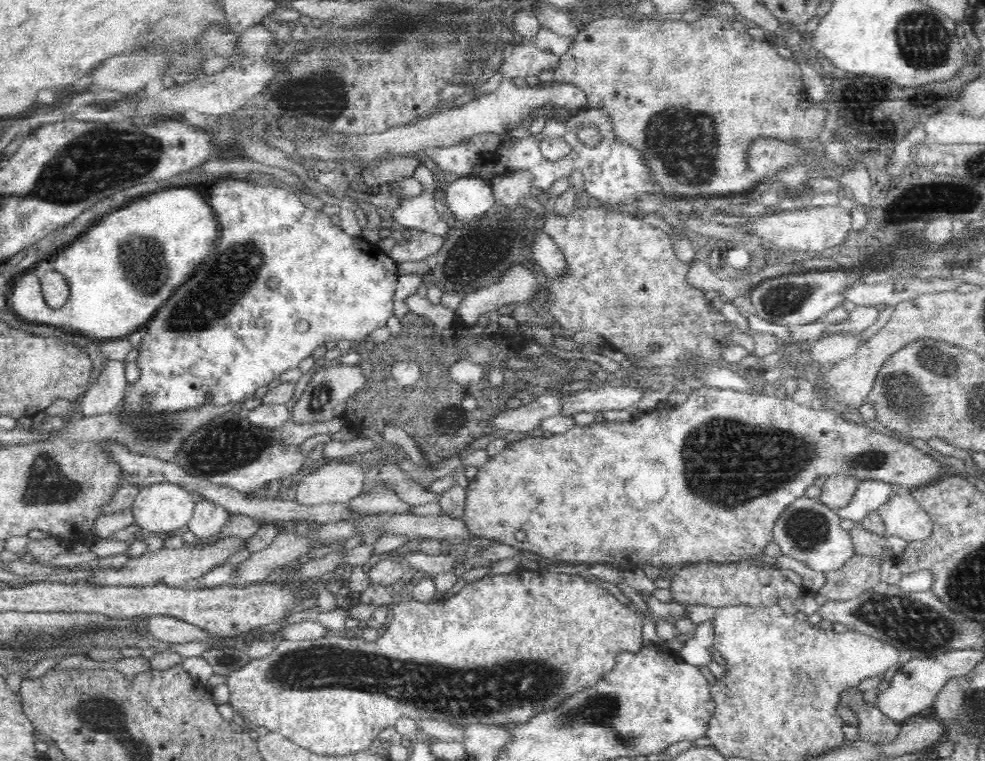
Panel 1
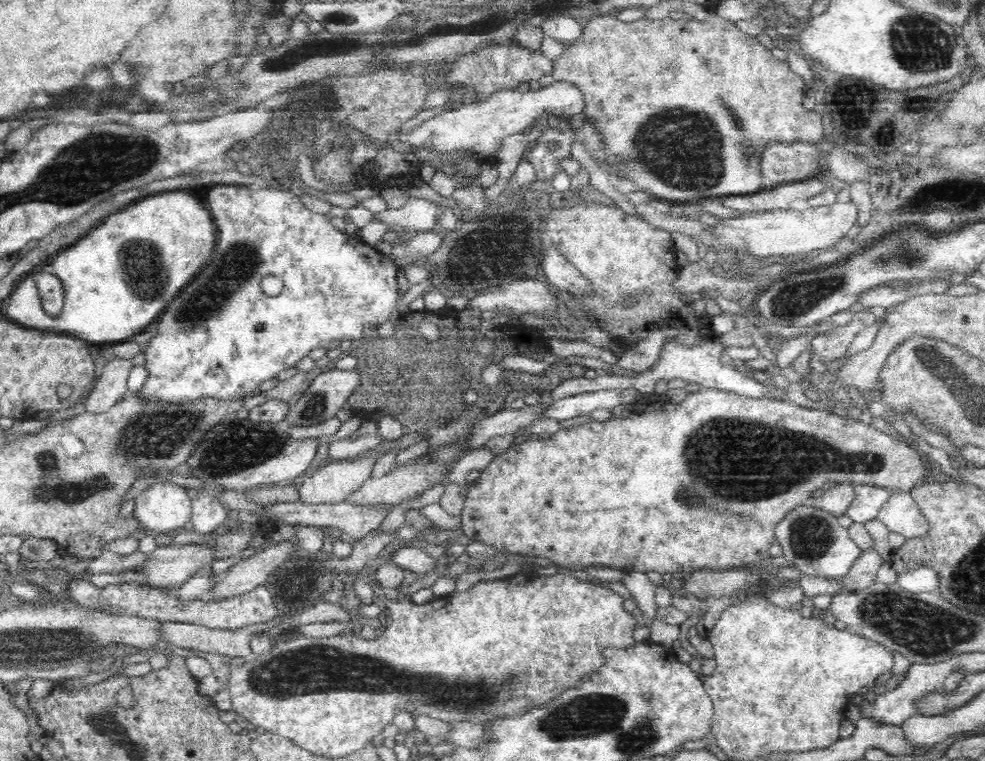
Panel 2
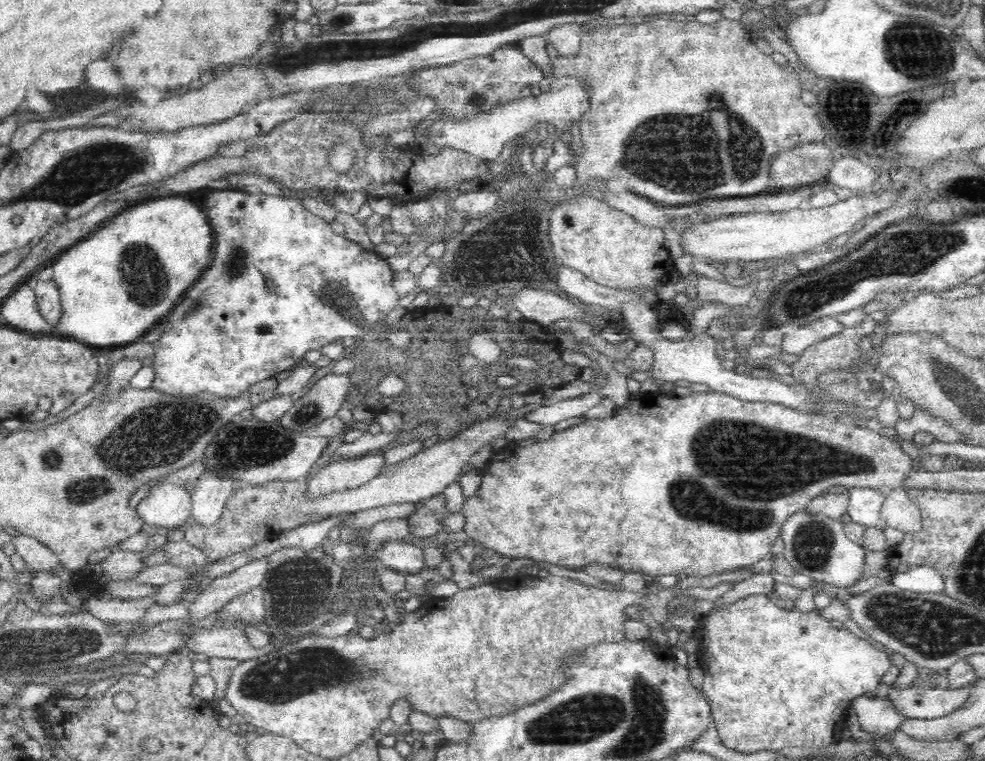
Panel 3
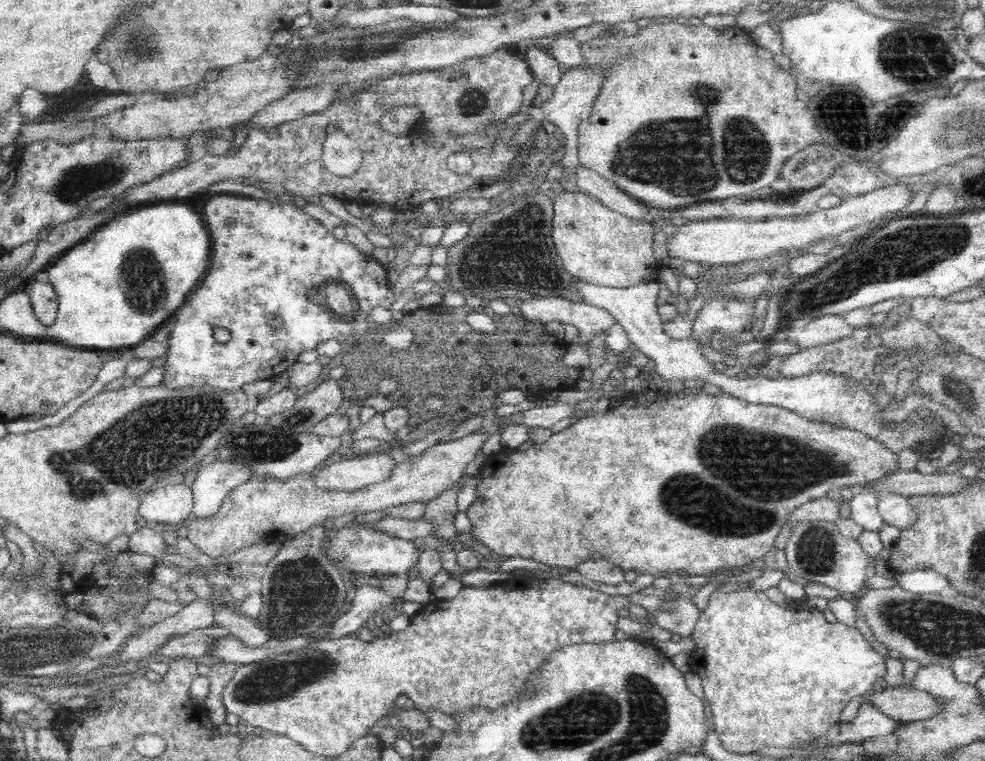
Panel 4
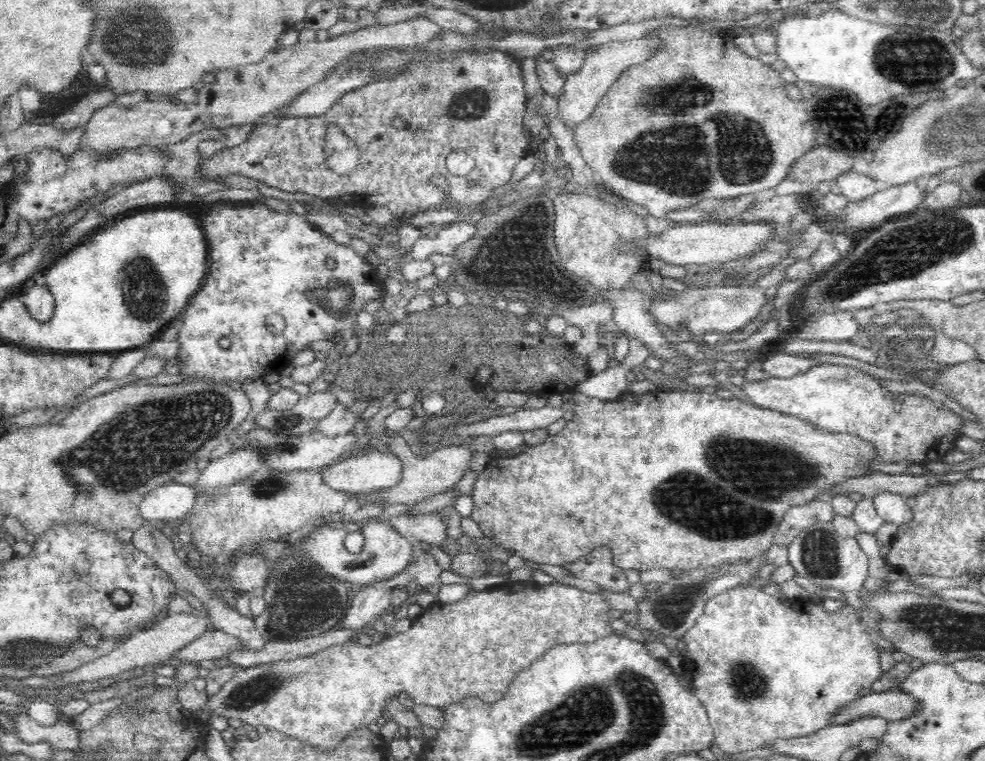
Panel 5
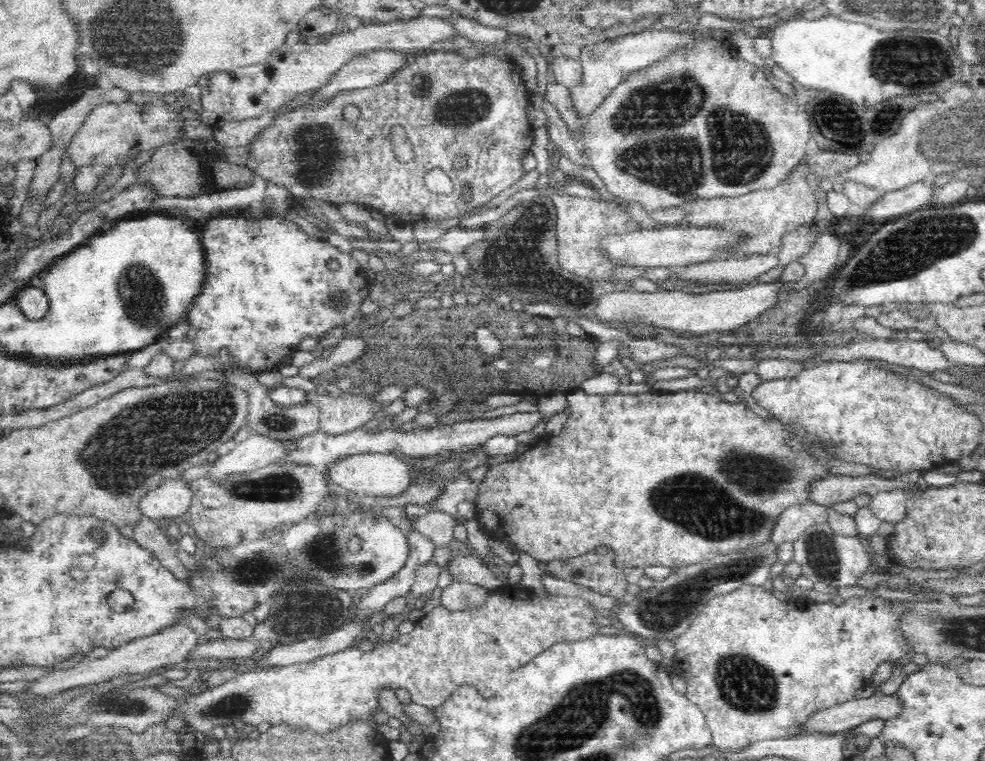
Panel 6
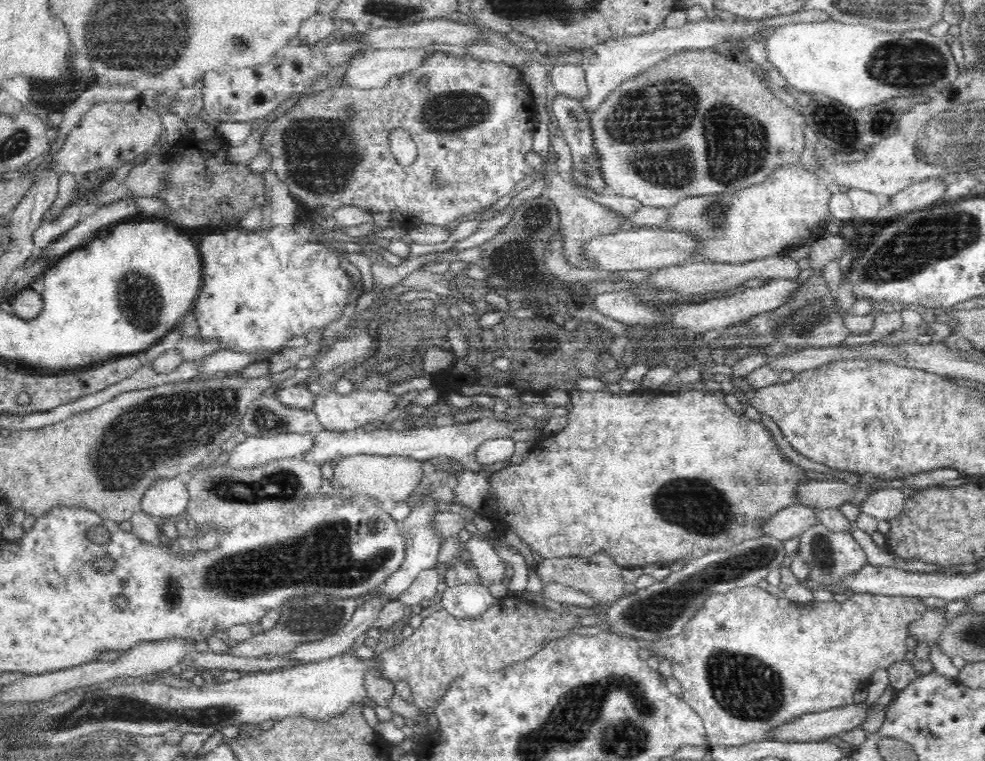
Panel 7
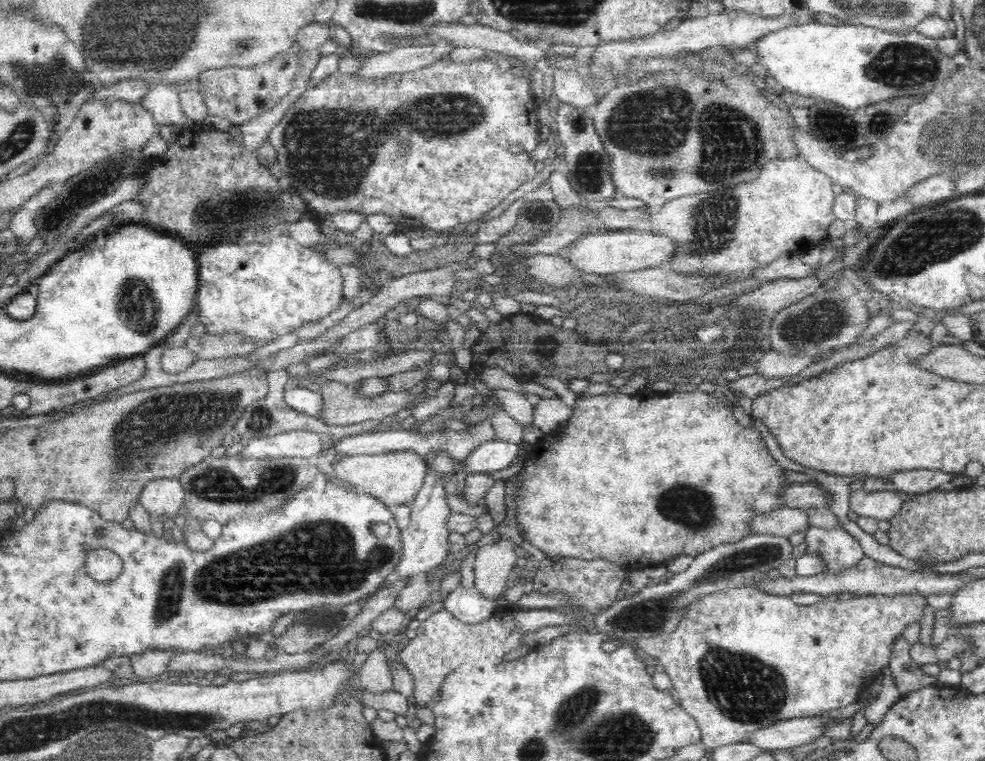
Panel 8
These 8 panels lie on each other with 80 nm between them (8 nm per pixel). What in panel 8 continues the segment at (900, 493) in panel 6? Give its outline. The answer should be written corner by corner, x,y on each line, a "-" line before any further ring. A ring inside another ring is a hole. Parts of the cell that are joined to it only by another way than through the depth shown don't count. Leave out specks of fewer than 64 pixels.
864,489
850,490
848,504
850,510
860,517
890,520
898,514
902,506
898,492
866,492

